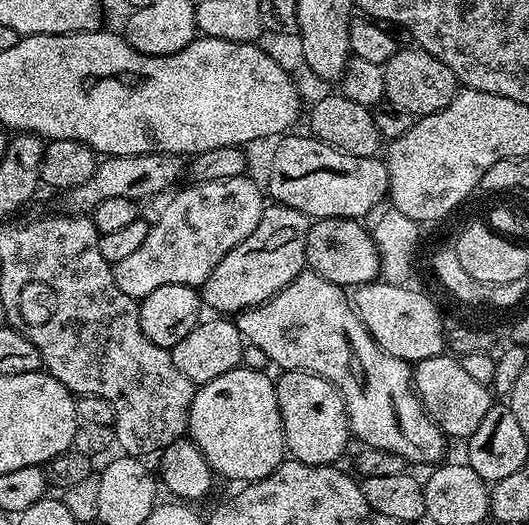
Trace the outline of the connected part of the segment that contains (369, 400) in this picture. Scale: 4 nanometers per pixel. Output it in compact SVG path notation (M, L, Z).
M302 273L294 281L290 281L286 289L282 289L262 305L241 311L235 316L234 322L245 344L258 345L258 349L266 353L269 364L276 366L277 363L281 372L305 371L330 381L330 385L334 385L334 389L342 393L351 434L355 438L357 435L364 447L392 451L409 464L439 464L445 458L446 436L444 430L428 416L428 410L416 396L412 382L413 368L405 359L390 357L390 353L376 344L366 325L362 325L362 321L356 316L353 300L344 295L347 295L345 288L326 281L321 275Z

